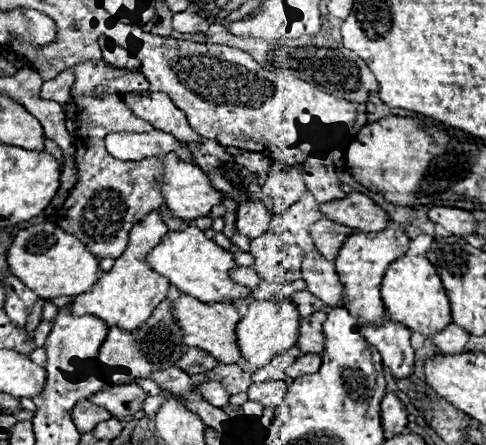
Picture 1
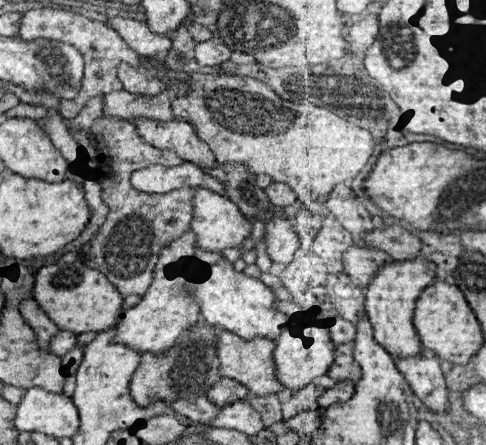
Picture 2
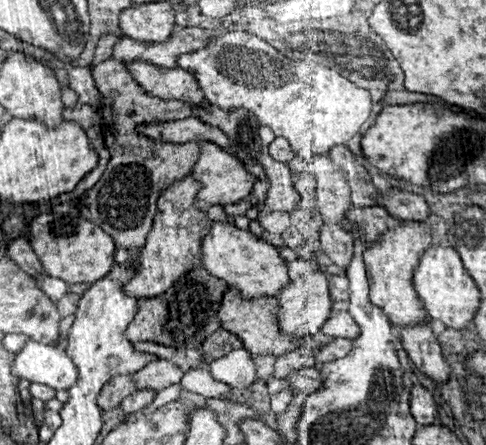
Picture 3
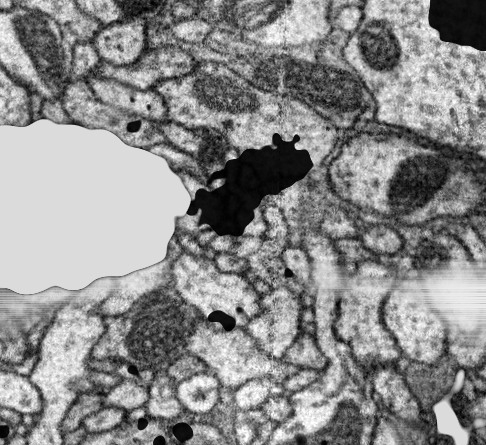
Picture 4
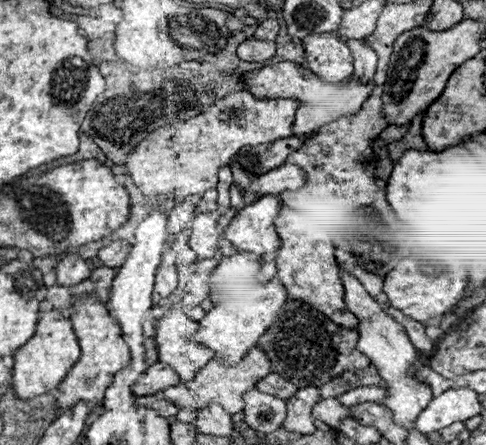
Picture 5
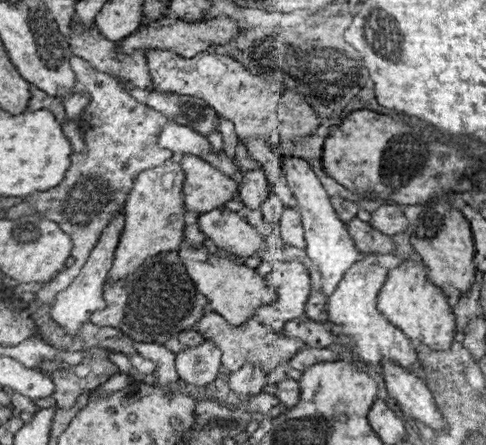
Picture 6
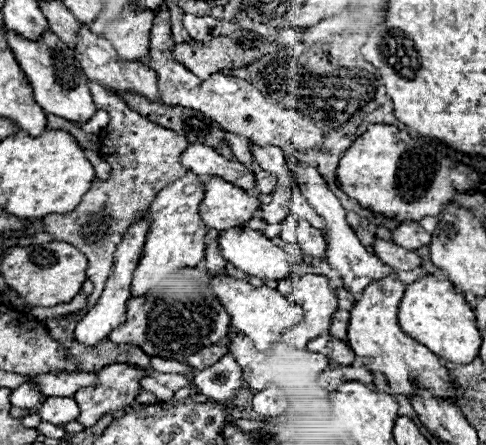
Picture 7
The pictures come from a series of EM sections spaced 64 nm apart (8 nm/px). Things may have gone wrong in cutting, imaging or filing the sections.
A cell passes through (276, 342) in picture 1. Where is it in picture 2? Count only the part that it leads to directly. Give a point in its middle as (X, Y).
(299, 362)

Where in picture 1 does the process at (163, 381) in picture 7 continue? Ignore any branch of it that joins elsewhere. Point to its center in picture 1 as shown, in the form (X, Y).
(127, 401)

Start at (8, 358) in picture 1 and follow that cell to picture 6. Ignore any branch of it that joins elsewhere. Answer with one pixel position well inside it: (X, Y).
(7, 371)

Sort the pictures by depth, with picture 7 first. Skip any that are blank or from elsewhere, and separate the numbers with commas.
7, 6, 5, 4, 3, 2, 1

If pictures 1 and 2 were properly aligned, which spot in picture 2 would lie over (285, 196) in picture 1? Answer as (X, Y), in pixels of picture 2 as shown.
(311, 224)

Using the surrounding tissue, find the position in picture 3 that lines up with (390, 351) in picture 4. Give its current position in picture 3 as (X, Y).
(425, 320)

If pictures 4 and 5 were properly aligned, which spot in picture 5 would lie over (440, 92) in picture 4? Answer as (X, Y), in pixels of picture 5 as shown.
(12, 123)

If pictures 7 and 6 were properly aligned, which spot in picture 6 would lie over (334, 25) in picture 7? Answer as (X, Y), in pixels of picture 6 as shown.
(321, 9)

